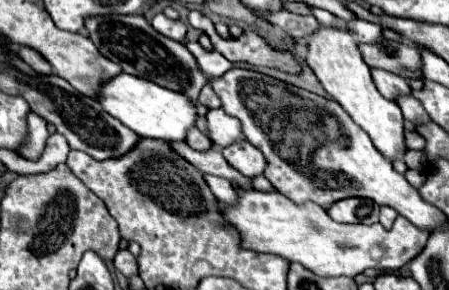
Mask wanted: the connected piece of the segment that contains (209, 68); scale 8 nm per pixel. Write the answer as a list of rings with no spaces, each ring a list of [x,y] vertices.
[[[188,41],[186,47],[194,53],[200,69],[208,77],[222,77],[226,71],[232,69],[232,63],[226,61],[226,57],[222,57],[218,51],[206,51],[206,49],[202,49],[198,41]]]

